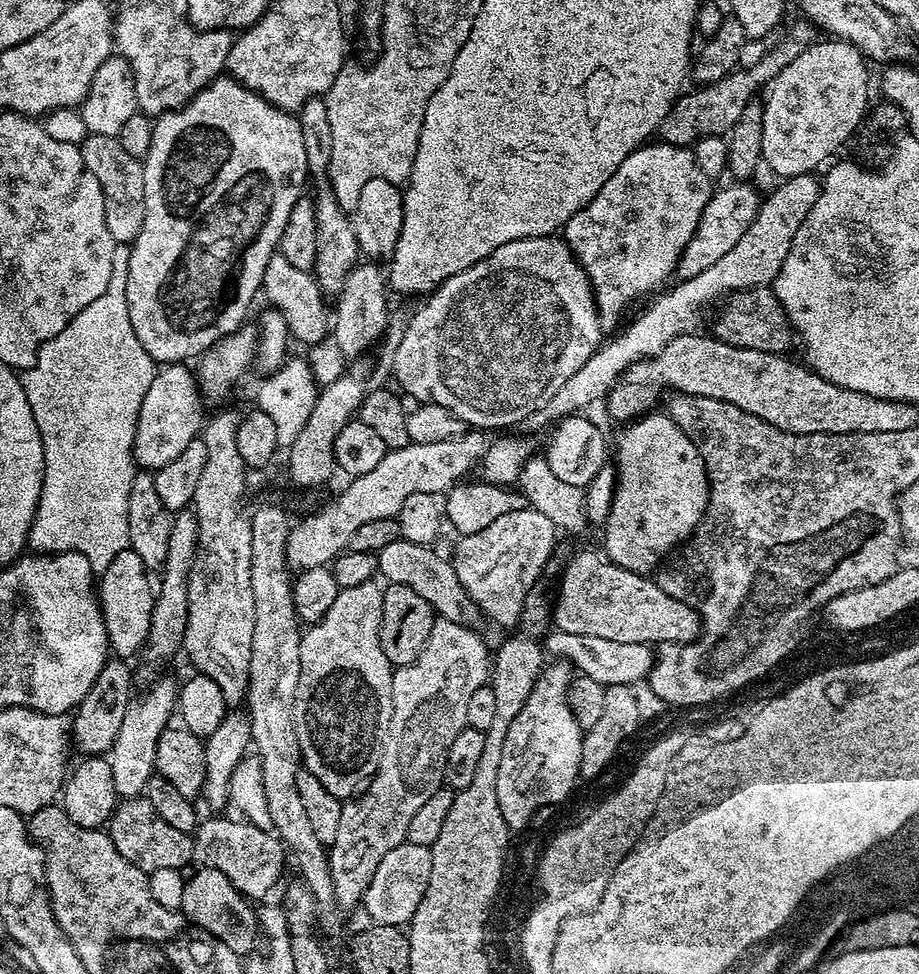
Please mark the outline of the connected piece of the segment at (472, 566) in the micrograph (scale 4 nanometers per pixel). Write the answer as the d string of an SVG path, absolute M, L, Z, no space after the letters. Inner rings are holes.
M523 506L503 514L478 533L459 537L460 545L457 546L456 558L454 557L458 581L485 617L488 615L494 623L501 624L504 628L515 629L519 625L526 594L537 587L536 579L545 575L548 563L553 559L552 547L556 544L556 535L558 529L554 522L550 522L549 518L534 508Z

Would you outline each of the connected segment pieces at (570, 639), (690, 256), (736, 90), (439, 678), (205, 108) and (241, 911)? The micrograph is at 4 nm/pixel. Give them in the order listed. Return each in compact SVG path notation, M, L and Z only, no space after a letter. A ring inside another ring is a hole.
M559 630L551 631L544 642L542 646L549 657L567 662L575 671L604 687L643 683L656 661L655 653L648 644L613 642L606 638L566 634Z
M734 182L722 190L717 189L709 197L706 206L703 208L702 218L696 227L693 238L686 246L686 250L680 255L676 264L675 275L681 281L694 278L704 270L709 270L724 254L734 249L734 245L742 238L748 230L754 218L757 216L761 206L761 197L746 182Z
M797 18L789 26L784 41L780 45L773 43L768 52L762 54L757 65L750 68L737 67L735 72L731 72L729 76L723 76L717 84L699 87L696 90L698 92L692 92L689 96L681 95L660 124L659 139L665 144L674 144L677 148L688 148L696 141L703 139L704 136L727 137L738 122L738 118L742 116L742 110L746 109L747 104L751 100L757 99L761 95L762 89L771 84L772 79L779 72L786 70L786 66L790 66L790 62L794 62L794 58L798 58L798 54L802 54L802 50L815 44L817 39L816 25L803 18Z
M437 618L426 646L414 663L396 668L392 673L392 713L382 742L378 770L372 775L368 789L343 805L338 834L327 849L336 903L341 909L357 907L361 903L379 862L390 850L407 841L414 814L418 814L418 809L445 783L444 771L450 746L454 738L468 727L466 706L470 706L474 690L485 687L490 676L490 650L488 652L474 633L471 627Z
M217 78L207 88L198 92L184 107L167 112L159 117L152 126L150 154L143 160L144 181L146 182L146 214L138 238L130 246L128 273L126 274L126 306L130 310L130 326L142 342L142 350L150 354L157 365L182 364L199 357L208 348L232 332L239 330L245 323L248 311L261 291L266 262L279 249L286 226L293 219L292 211L304 192L304 183L310 180L306 162L306 142L302 142L300 121L295 115L272 107L257 92L251 92L244 85L231 78Z
M204 866L192 878L185 881L186 886L183 896L181 913L187 917L189 923L220 940L236 955L246 956L259 939L259 917L253 906L241 892L234 887L230 880L211 866Z

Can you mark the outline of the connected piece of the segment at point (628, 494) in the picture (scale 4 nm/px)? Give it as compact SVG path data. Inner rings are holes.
M652 410L633 420L623 430L625 432L616 440L616 448L614 444L614 463L619 480L613 504L609 506L608 519L602 525L602 551L618 567L648 574L671 548L679 549L700 525L708 508L708 471L704 469L697 443L687 437L663 411Z

